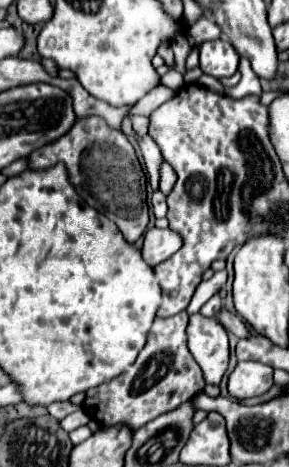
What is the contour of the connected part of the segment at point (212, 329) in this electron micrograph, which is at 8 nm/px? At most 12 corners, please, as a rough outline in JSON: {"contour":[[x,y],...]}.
{"contour":[[190,315],[186,337],[208,385],[228,369],[228,331]]}

